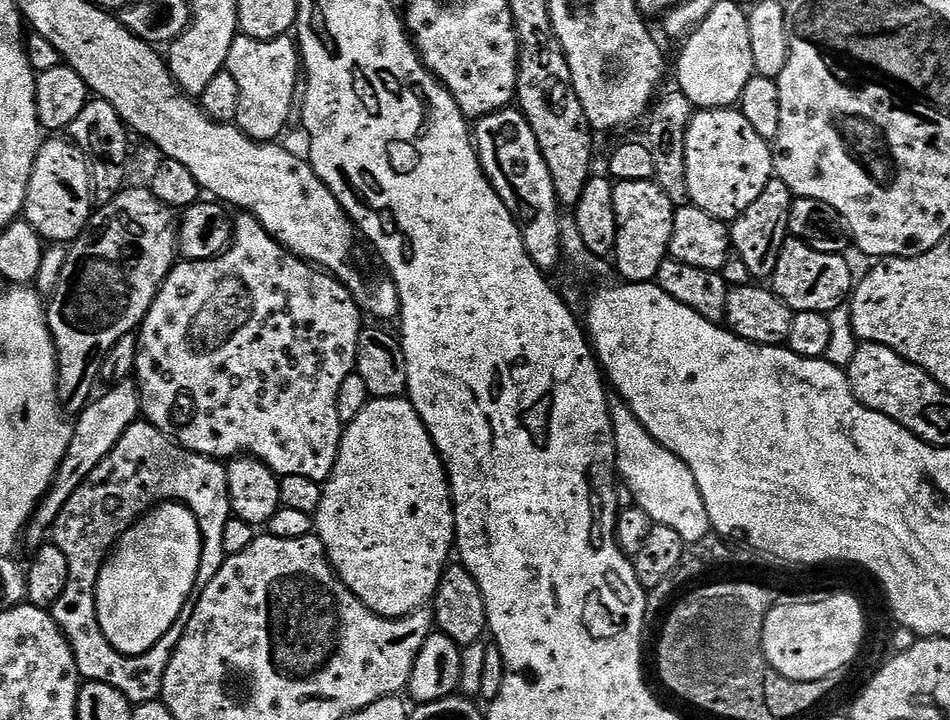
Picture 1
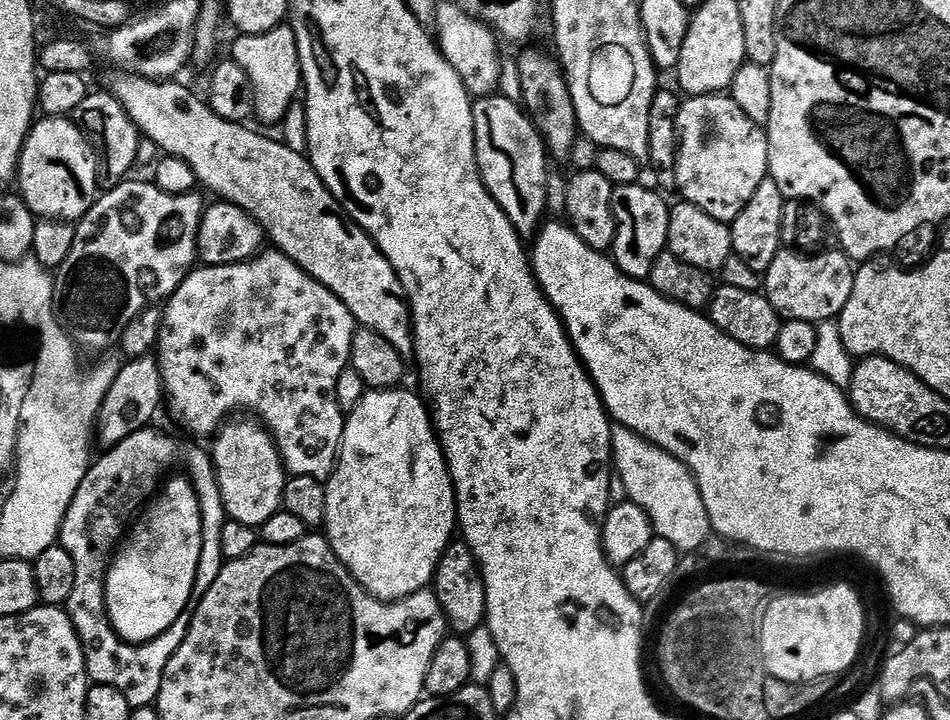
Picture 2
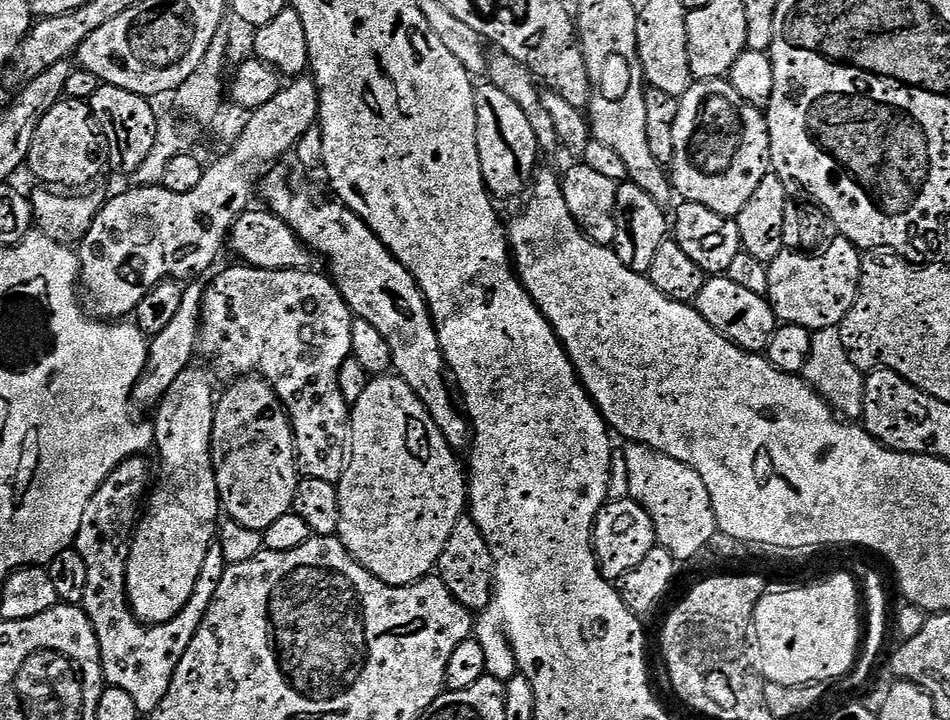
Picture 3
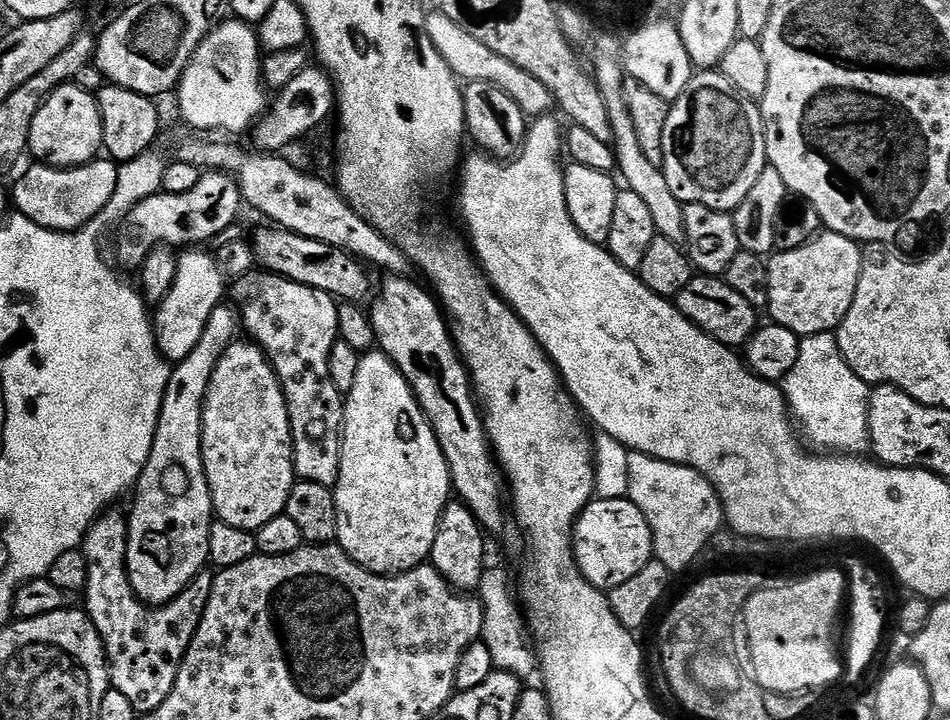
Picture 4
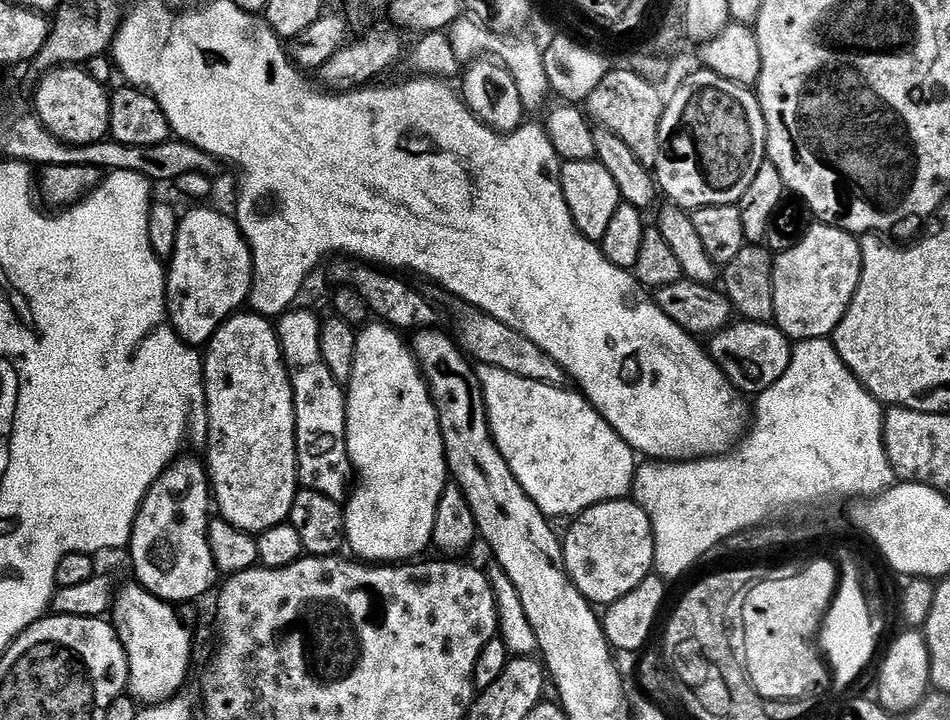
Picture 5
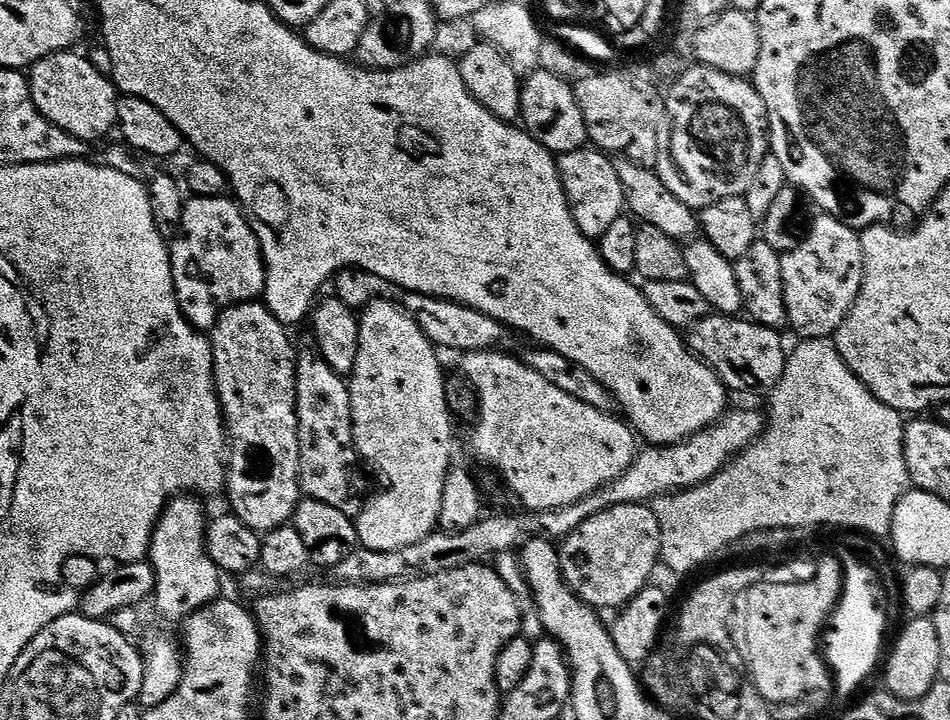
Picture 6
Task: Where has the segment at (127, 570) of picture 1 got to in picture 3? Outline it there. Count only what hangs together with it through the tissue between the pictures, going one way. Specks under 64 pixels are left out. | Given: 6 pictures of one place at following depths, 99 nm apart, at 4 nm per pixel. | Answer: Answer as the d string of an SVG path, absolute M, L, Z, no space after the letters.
M190 366L166 390L154 409L154 448L160 451L160 481L155 481L146 507L139 517L134 535L127 549L128 573L125 588L128 592L128 606L136 619L151 626L165 624L186 606L190 594L194 594L194 582L202 574L202 562L213 547L218 532L218 521L222 516L222 505L218 494L218 482L212 465L212 427L214 426L214 392L196 366Z

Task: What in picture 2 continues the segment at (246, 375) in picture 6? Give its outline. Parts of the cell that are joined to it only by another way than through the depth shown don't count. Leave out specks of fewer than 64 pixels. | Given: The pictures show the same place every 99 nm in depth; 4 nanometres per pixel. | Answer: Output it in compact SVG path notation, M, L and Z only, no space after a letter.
M236 418L225 423L215 433L215 440L216 445L210 448L210 455L216 467L218 486L222 490L222 502L228 512L228 519L259 529L266 518L281 511L284 503L286 469L278 446L263 423L252 418Z

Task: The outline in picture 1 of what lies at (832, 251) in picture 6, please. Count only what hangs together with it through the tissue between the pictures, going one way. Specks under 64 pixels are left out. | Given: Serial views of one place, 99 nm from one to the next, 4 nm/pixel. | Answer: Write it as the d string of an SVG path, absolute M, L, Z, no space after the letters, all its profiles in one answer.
M789 238L784 241L778 254L778 266L772 275L770 288L793 313L827 314L841 307L849 299L854 288L854 276L852 280L852 268L842 257L835 256L832 252L819 252L803 239Z

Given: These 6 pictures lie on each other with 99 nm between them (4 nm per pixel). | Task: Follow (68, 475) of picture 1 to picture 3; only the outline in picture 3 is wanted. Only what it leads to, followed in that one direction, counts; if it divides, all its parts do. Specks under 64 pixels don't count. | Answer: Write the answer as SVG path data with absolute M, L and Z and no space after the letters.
M189 283L184 288L184 297L170 324L157 336L151 337L148 346L148 361L143 372L132 387L131 403L140 408L155 409L160 399L170 390L174 378L182 374L193 363L192 355L198 349L198 333L200 331L200 304L204 300L204 288Z

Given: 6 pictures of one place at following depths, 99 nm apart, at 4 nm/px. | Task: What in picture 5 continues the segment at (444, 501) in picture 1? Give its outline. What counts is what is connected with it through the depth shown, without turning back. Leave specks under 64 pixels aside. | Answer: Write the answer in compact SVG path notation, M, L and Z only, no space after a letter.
M369 322L359 329L356 337L356 353L354 354L354 370L352 377L346 382L346 399L348 401L348 456L352 459L355 475L360 476L360 485L355 485L354 491L349 495L344 509L344 534L349 549L357 552L355 555L364 562L408 562L419 552L424 552L432 544L434 534L434 518L438 510L438 502L442 498L444 489L449 487L450 473L448 459L444 457L444 439L440 433L440 419L432 401L432 393L428 391L428 382L421 372L419 363L407 339L403 340L397 329L384 322Z

